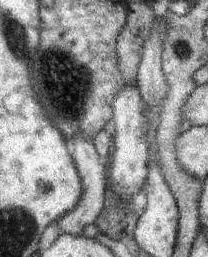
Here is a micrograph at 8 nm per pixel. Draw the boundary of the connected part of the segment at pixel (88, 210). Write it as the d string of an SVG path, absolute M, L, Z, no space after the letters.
M74 135L70 142L70 149L72 153L72 159L75 160L76 169L80 173L80 180L82 180L83 194L79 203L69 210L67 214L56 219L51 223L42 236L42 239L54 239L56 240L63 234L83 234L83 230L89 224L98 224L98 220L102 215L102 211L106 200L108 199L108 179L104 177L104 161L101 160L96 147L94 147L95 141L90 139L84 139L82 135Z

